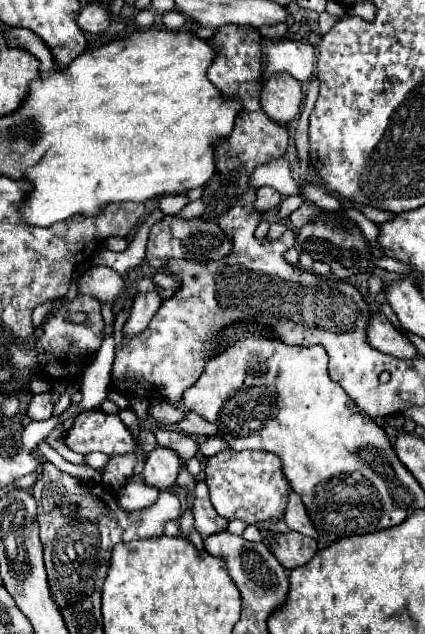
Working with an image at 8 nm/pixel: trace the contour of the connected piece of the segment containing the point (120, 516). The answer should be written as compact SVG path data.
M51 462L41 464L41 476L33 484L33 498L37 500L37 522L41 530L41 544L45 552L45 566L49 576L49 586L53 590L53 600L57 606L65 606L67 602L77 602L77 598L85 598L85 594L93 594L93 590L99 590L103 586L103 580L107 576L111 550L117 542L131 542L131 540L145 540L145 538L161 538L165 532L165 524L171 520L177 520L181 516L181 500L173 492L159 493L155 504L137 512L127 512L119 506L119 500L111 488L99 490L99 486L91 486L89 482L83 482L81 478L75 478L71 474L61 472Z

